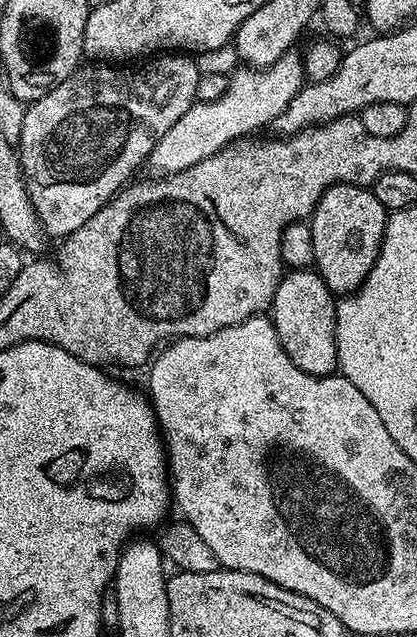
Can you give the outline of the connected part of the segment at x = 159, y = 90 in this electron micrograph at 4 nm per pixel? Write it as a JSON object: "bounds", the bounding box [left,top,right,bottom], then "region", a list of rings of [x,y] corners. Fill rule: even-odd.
{"bounds":[18,53,201,237],"region":[[[160,53],[151,61],[139,65],[88,66],[92,67],[77,67],[73,75],[66,77],[66,81],[54,85],[50,93],[27,104],[24,112],[22,137],[18,144],[20,168],[24,171],[30,201],[48,237],[74,234],[101,207],[112,202],[121,188],[133,178],[131,175],[145,166],[148,154],[154,145],[158,145],[166,129],[170,129],[170,125],[186,114],[198,99],[201,73],[195,58],[184,53]]]}

